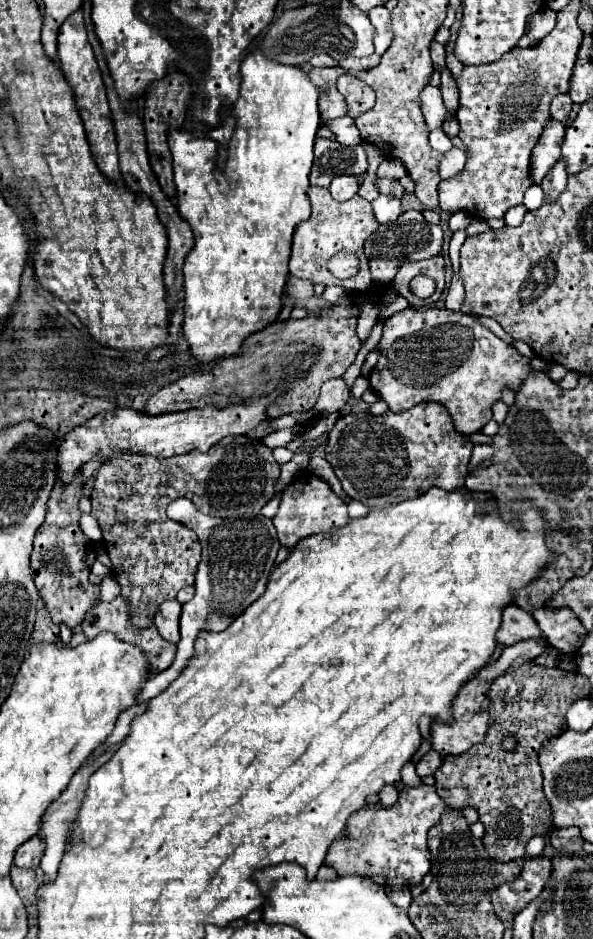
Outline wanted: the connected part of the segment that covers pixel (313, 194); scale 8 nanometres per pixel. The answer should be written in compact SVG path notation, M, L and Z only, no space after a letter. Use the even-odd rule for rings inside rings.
M310 187L308 199L312 203L312 217L304 223L300 223L294 231L294 243L292 243L292 255L290 255L290 275L308 279L314 285L340 285L348 291L366 291L372 285L368 259L364 255L364 241L378 229L378 223L372 215L372 205L362 199L360 195L354 195L348 201L334 201L330 197L330 191L324 187ZM340 251L356 253L360 265L358 273L350 279L336 279L328 271L328 261L332 255Z

